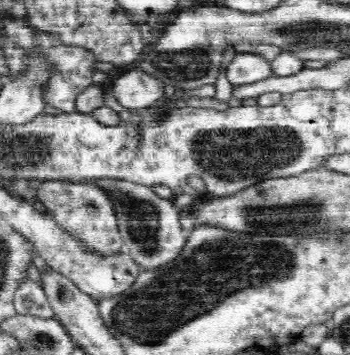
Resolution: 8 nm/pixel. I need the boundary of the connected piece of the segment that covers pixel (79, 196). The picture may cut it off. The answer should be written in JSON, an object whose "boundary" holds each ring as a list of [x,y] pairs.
{"boundary":[[[46,180],[38,186],[36,192],[37,199],[46,207],[45,211],[54,217],[56,223],[64,231],[80,239],[86,248],[90,248],[102,256],[121,252],[124,242],[118,230],[111,199],[106,191],[91,183]]]}

